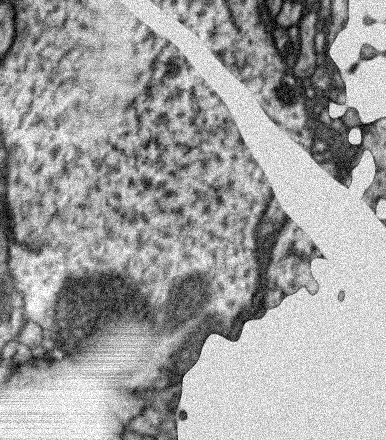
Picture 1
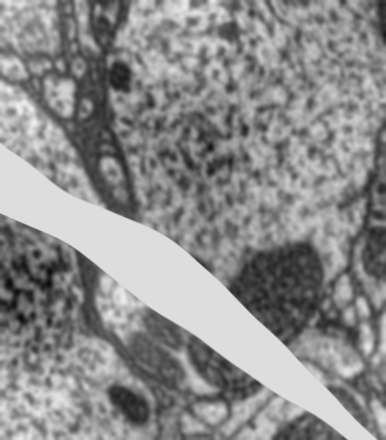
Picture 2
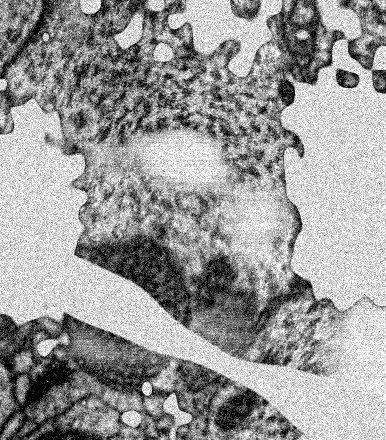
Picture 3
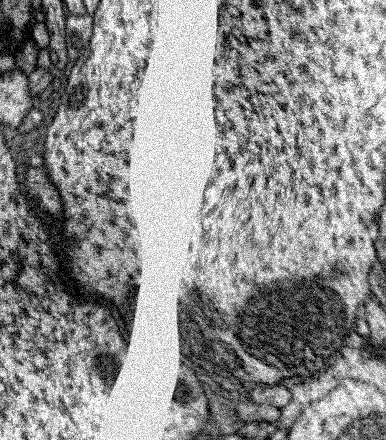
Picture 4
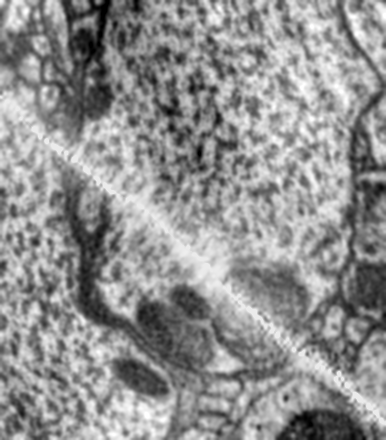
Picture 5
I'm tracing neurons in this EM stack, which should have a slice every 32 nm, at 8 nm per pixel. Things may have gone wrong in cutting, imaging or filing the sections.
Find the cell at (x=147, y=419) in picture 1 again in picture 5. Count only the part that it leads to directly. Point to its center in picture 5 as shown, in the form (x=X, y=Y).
(x=209, y=404)

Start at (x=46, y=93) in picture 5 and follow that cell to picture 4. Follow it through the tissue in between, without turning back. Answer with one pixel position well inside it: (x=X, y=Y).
(x=40, y=79)

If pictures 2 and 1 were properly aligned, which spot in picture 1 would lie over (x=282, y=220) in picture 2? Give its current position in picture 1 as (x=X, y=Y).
(x=93, y=251)

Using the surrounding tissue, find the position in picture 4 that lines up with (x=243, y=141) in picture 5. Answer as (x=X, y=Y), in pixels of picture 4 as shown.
(x=288, y=149)

